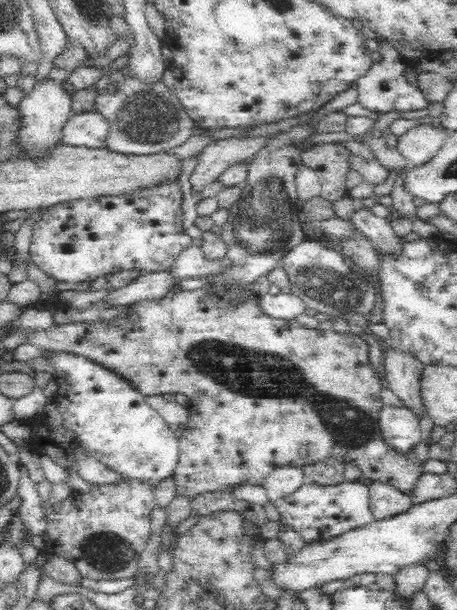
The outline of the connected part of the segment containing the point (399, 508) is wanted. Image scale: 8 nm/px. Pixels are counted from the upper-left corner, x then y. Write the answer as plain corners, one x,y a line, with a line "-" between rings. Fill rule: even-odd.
372,482
368,491
370,511
375,521
403,515
412,507
410,497
407,494
403,494
389,485

